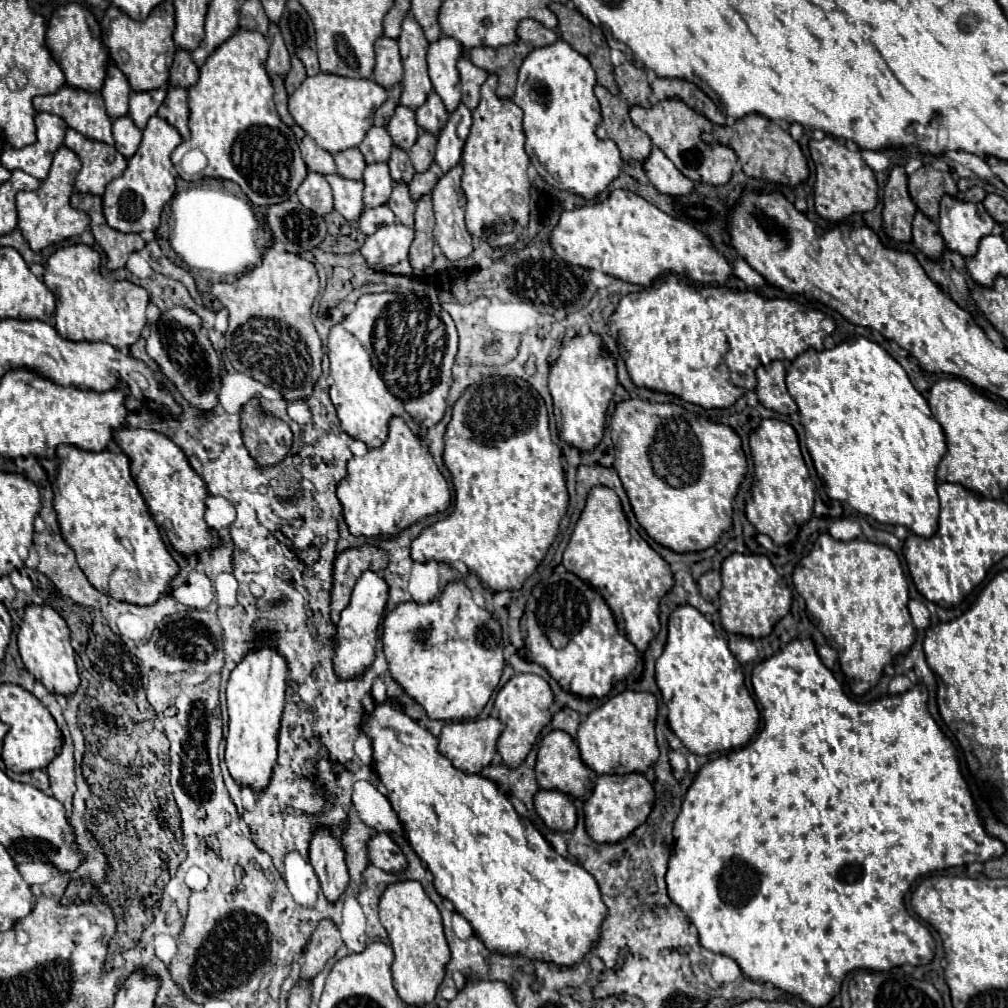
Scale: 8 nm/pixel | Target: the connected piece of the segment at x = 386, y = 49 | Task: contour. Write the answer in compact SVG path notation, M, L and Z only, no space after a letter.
M388 37L376 41L376 67L374 81L384 89L390 89L402 81L402 61L398 53L398 43Z

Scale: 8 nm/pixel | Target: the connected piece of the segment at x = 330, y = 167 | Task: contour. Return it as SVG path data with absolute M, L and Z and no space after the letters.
M304 137L302 143L300 143L300 151L302 151L302 159L306 163L306 167L314 173L320 173L320 175L330 175L330 173L336 173L336 165L334 165L334 159L328 151L322 151L314 139L310 137Z

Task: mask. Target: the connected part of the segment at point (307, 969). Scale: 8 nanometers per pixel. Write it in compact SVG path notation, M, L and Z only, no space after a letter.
M322 921L312 933L310 943L304 951L304 963L302 963L300 977L306 981L314 979L326 967L328 959L336 955L340 947L342 947L342 939L340 939L338 927L332 921Z

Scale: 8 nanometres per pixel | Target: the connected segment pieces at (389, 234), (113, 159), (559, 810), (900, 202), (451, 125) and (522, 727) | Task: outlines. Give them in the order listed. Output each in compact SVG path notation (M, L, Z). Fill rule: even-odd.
M394 223L390 227L380 227L374 235L366 237L366 243L360 247L362 257L370 265L390 267L408 257L408 249L414 237L414 229Z
M68 129L64 147L72 149L78 159L82 161L82 169L76 177L76 191L80 193L92 193L92 195L102 195L106 185L122 175L126 169L126 161L122 163L118 151L112 145L98 143L86 139L82 133Z
M540 789L534 795L534 807L536 813L542 817L546 827L552 831L574 831L576 827L576 807L570 801L568 795L562 795L560 791L546 791Z
M894 167L884 187L884 209L882 209L884 233L900 243L910 241L914 213L916 205L908 195L908 177L904 173L904 167Z
M460 105L454 113L450 113L446 127L438 135L438 149L436 149L436 163L444 173L460 163L470 127L472 127L472 113L466 105Z
M526 673L526 675L514 675L496 695L496 701L494 701L494 707L498 711L498 719L506 725L506 729L502 731L500 739L498 739L498 745L496 745L496 751L500 753L502 757L502 763L506 767L518 767L526 755L530 753L532 745L536 743L540 731L550 723L550 705L554 703L554 695L550 691L550 685L538 677L538 675L532 675L532 673Z

